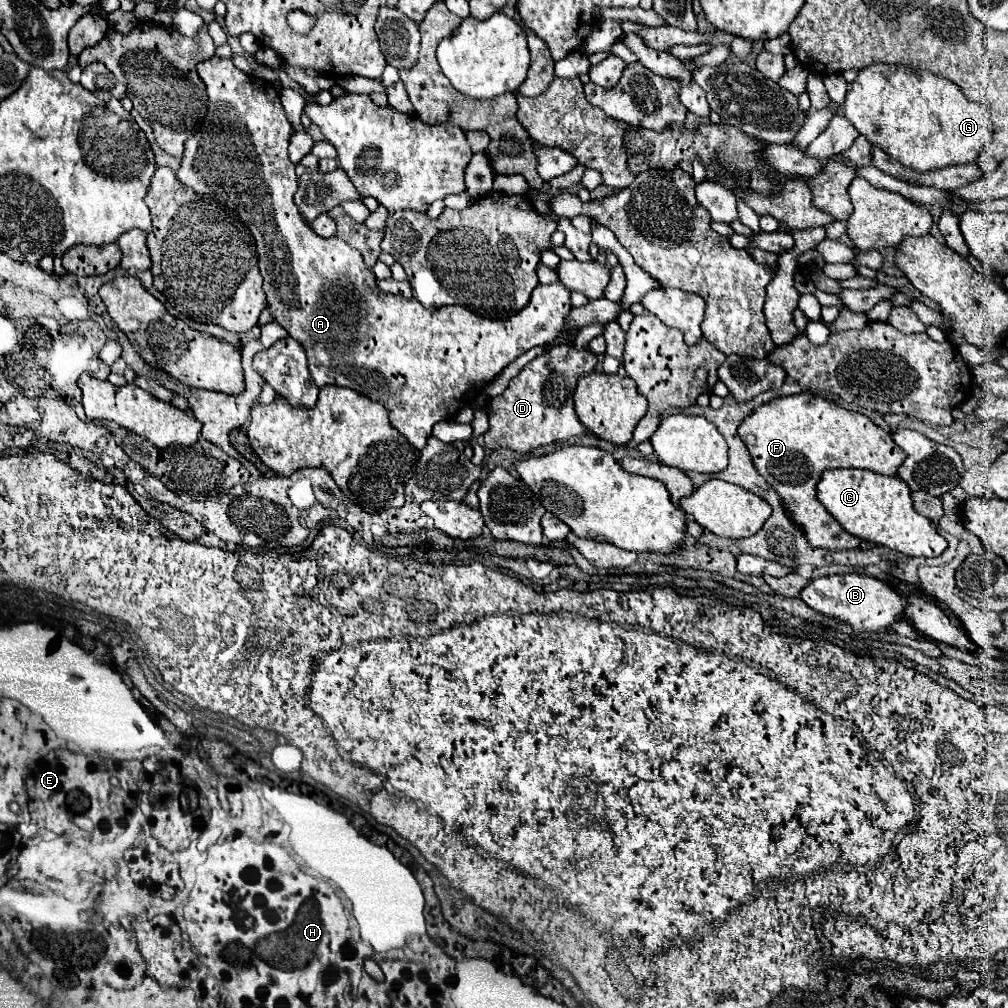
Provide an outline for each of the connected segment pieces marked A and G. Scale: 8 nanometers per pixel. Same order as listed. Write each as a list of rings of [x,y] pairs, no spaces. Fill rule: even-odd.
[[[219,56],[199,62],[197,72],[207,84],[209,108],[201,130],[187,140],[177,178],[197,194],[211,194],[221,204],[227,204],[249,228],[257,244],[267,310],[273,320],[287,328],[289,336],[303,346],[309,360],[309,372],[319,388],[327,384],[347,386],[373,402],[381,402],[389,410],[391,424],[415,448],[423,450],[427,436],[431,436],[437,422],[453,420],[457,410],[469,406],[473,398],[523,352],[533,346],[551,344],[559,336],[565,316],[571,310],[571,292],[557,282],[547,286],[539,284],[533,290],[529,304],[507,320],[483,318],[463,306],[425,308],[415,298],[405,300],[401,296],[385,294],[377,286],[371,268],[363,262],[361,252],[337,236],[323,238],[315,234],[299,216],[293,202],[297,174],[295,164],[287,156],[287,144],[293,130],[275,88],[265,80],[241,72],[233,60],[223,60]],[[379,374],[385,378],[383,386],[379,384]]]
[[[871,64],[869,68],[863,68],[845,96],[843,116],[847,116],[871,144],[879,144],[891,158],[915,172],[975,162],[993,136],[993,124],[987,108],[965,98],[957,84],[927,70],[911,70],[895,64]]]

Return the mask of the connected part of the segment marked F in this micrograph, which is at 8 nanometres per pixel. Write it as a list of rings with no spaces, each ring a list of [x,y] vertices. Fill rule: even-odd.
[[[801,392],[795,396],[781,396],[781,398],[771,400],[769,404],[763,404],[751,416],[747,416],[747,420],[739,426],[739,438],[745,442],[755,468],[777,490],[783,506],[791,514],[793,522],[805,532],[807,540],[815,548],[827,548],[827,550],[853,550],[859,546],[861,540],[845,532],[835,522],[835,518],[823,508],[823,504],[817,500],[815,488],[817,488],[821,474],[827,468],[865,468],[865,470],[873,470],[877,474],[889,476],[889,474],[895,474],[899,464],[903,462],[903,450],[899,450],[891,434],[887,434],[867,416],[859,412],[849,412],[837,406],[835,402],[829,402],[821,396],[813,396],[809,392]]]

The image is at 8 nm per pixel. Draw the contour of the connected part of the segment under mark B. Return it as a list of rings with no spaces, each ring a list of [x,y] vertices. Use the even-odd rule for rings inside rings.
[[[831,574],[831,576],[811,580],[803,588],[801,600],[815,612],[847,622],[855,630],[879,632],[879,634],[887,632],[893,624],[907,620],[905,608],[909,604],[907,598],[897,590],[893,590],[887,582],[867,574]]]

